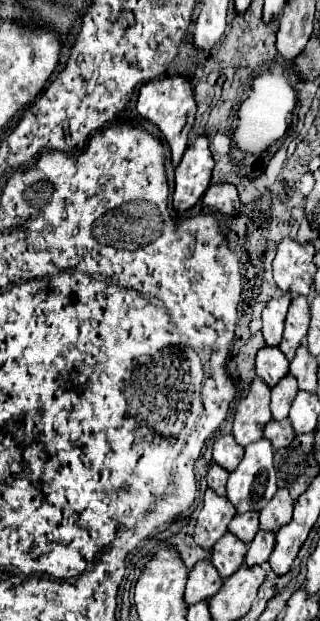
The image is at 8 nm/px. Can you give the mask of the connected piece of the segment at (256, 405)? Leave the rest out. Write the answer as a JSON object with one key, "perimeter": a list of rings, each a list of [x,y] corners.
{"perimeter":[[[259,378],[251,384],[249,394],[239,402],[233,420],[233,438],[237,444],[247,446],[263,438],[263,428],[271,420],[269,386]]]}

